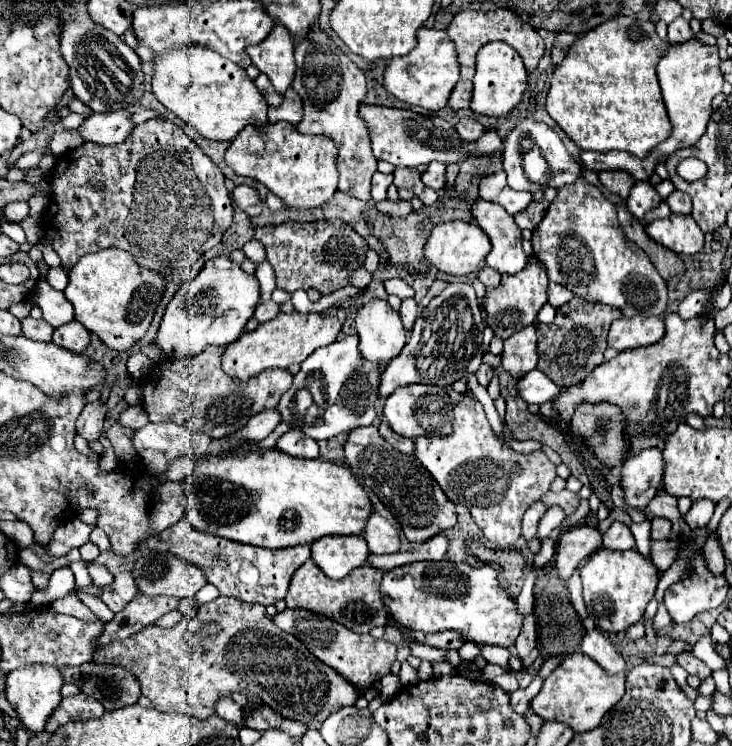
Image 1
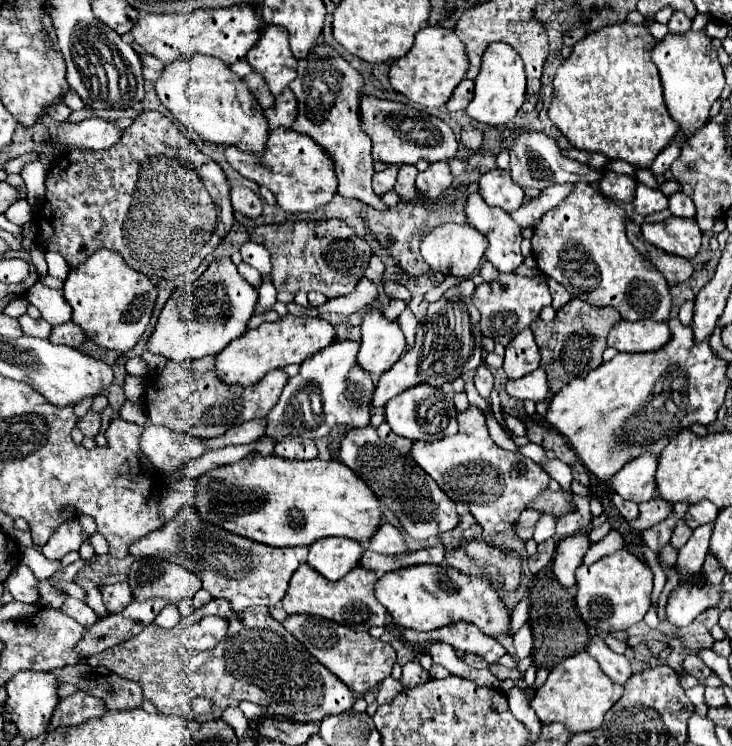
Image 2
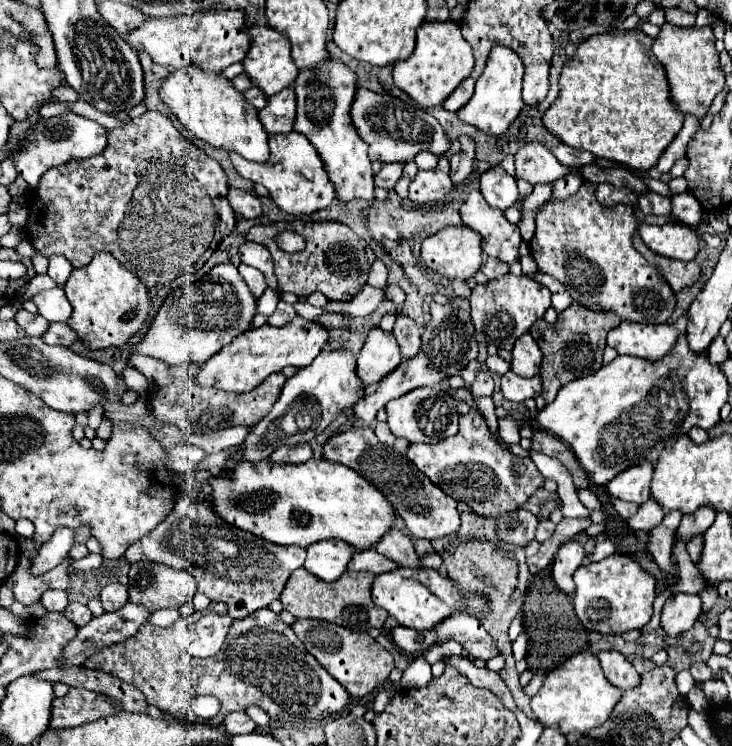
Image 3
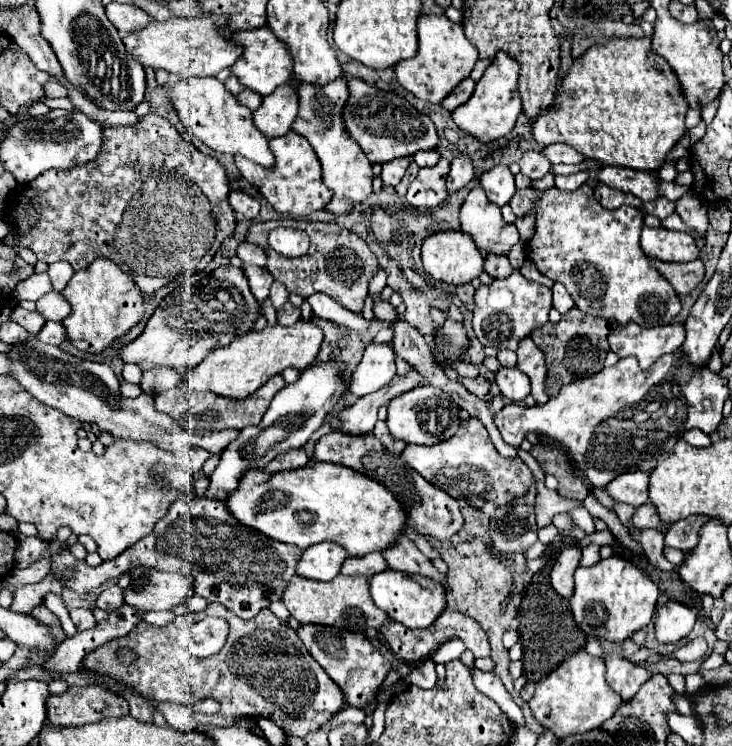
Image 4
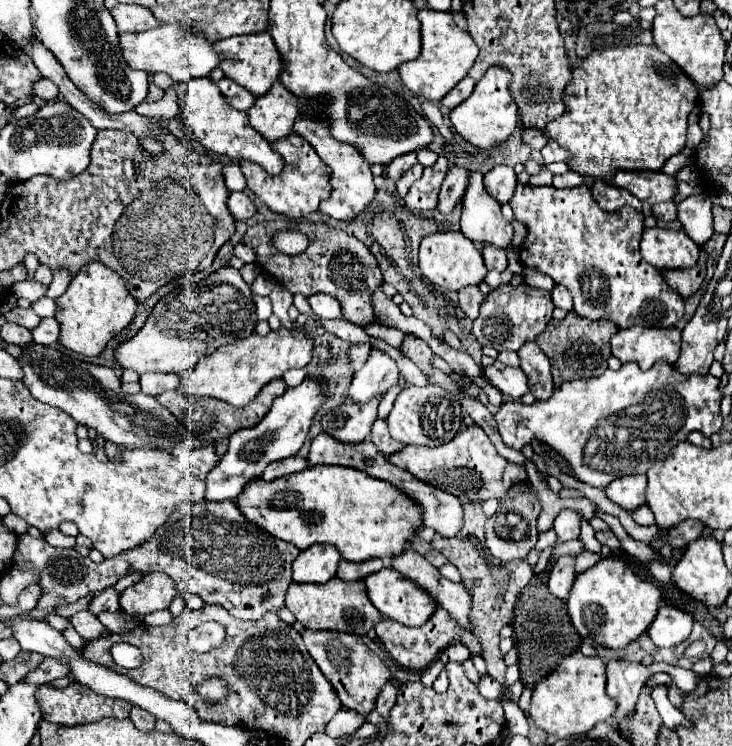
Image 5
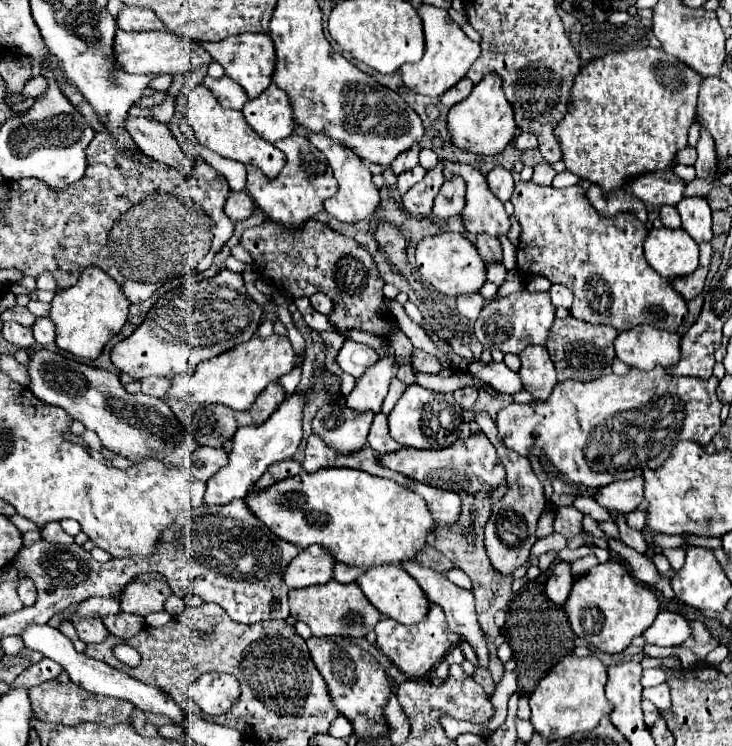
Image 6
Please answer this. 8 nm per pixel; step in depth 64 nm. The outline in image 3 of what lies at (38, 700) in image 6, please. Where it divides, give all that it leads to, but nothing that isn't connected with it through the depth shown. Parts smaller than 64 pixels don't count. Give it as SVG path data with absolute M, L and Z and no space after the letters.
M70 688L64 698L54 700L50 728L80 726L116 712L120 712L120 708L112 706L106 696L84 688Z

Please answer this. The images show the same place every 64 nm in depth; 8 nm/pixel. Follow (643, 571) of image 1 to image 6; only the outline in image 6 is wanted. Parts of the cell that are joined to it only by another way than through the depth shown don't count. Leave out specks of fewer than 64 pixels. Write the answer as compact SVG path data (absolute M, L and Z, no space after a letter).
M610 560L576 578L564 610L576 636L602 652L616 654L628 648L632 638L640 636L654 622L660 610L660 596L652 586L636 580L624 564Z

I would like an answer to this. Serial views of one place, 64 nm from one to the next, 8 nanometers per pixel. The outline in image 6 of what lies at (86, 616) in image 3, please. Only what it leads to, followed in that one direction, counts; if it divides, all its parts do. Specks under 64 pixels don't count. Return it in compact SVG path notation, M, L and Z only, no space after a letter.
M74 618L74 628L78 632L78 638L84 640L86 644L100 642L108 636L108 630L104 628L102 620L94 620L94 618Z

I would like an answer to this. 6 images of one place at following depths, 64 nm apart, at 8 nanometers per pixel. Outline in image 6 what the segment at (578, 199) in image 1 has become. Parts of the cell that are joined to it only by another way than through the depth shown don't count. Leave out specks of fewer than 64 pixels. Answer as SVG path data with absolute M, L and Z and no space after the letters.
M514 172L516 190L510 198L514 216L522 226L518 244L518 270L522 278L542 274L552 284L562 284L574 292L572 316L590 324L610 324L618 332L640 324L676 332L688 310L686 300L646 264L642 242L646 226L632 214L598 216L586 200L586 190L578 184L556 190L520 180Z

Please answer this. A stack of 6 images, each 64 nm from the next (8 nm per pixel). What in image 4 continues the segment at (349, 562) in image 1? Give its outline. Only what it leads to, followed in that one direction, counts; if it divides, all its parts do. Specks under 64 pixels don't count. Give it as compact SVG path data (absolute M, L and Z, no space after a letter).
M314 544L310 548L304 550L296 572L304 578L312 578L312 580L322 580L322 582L330 582L332 578L336 578L340 574L340 568L346 560L346 552L342 552L342 548L338 548L338 544Z

